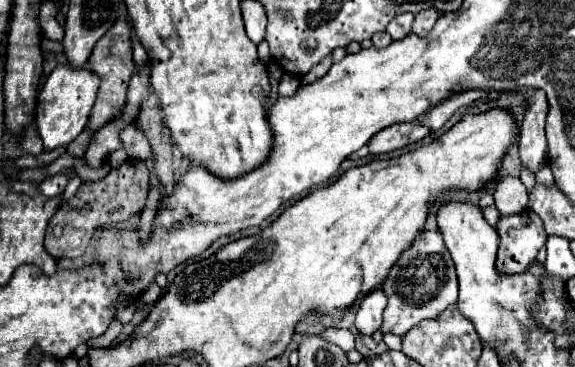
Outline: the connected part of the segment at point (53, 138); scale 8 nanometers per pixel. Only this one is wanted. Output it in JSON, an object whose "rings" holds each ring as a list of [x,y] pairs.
{"rings":[[[56,66],[48,76],[44,88],[38,94],[36,122],[38,132],[44,142],[44,150],[52,150],[56,146],[70,144],[86,126],[92,104],[96,100],[96,88],[100,86],[100,78],[88,68],[72,68],[72,66]]]}

